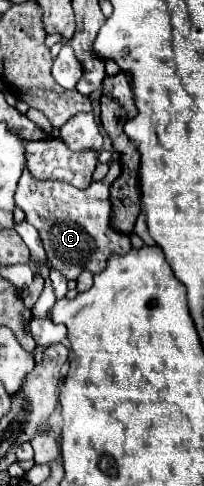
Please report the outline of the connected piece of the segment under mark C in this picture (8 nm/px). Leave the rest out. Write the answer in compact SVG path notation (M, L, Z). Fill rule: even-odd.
M120 161L110 163L110 171L102 181L94 181L88 189L78 189L60 181L38 181L28 171L22 173L16 189L16 205L26 213L26 221L36 227L42 247L48 253L48 265L60 269L66 279L78 279L82 271L100 273L112 253L128 253L130 237L120 235L110 225L110 185L120 175Z

